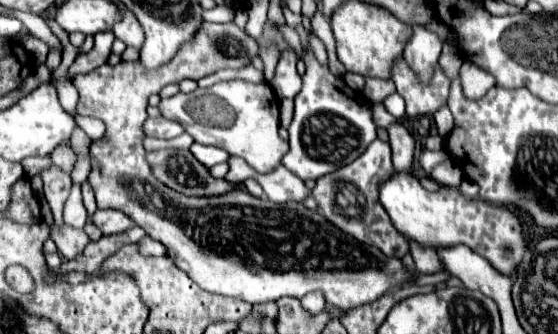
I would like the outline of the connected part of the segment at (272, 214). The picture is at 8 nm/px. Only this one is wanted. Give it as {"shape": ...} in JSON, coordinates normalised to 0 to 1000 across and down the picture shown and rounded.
{"shape":[[[366,69],[358,99],[337,129],[326,135],[315,159],[312,183],[269,213],[247,189],[215,189],[208,201],[186,189],[161,219],[136,225],[129,237],[140,266],[140,344],[161,344],[183,356],[190,368],[190,422],[172,422],[161,440],[161,524],[158,548],[172,584],[172,608],[179,626],[208,626],[226,638],[244,674],[262,686],[272,716],[290,722],[301,740],[301,763],[315,781],[315,793],[337,817],[337,829],[355,847],[362,865],[376,877],[394,877],[409,889],[427,889],[444,907],[477,907],[498,901],[502,889],[545,889],[548,877],[573,871],[581,883],[584,919],[602,919],[609,931],[624,931],[645,913],[656,913],[695,865],[720,853],[738,829],[735,811],[720,793],[717,775],[688,769],[681,746],[667,746],[659,734],[645,734],[624,698],[602,686],[591,662],[584,662],[570,632],[548,626],[541,608],[487,608],[480,596],[462,596],[437,566],[416,566],[416,578],[387,584],[387,590],[333,590],[301,566],[294,548],[272,530],[265,488],[258,482],[254,440],[254,368],[262,362],[262,314],[272,278],[283,278],[301,249],[319,249],[326,237],[362,237],[391,207],[430,207],[452,189],[462,165],[462,123],[448,111],[423,69]]]}

